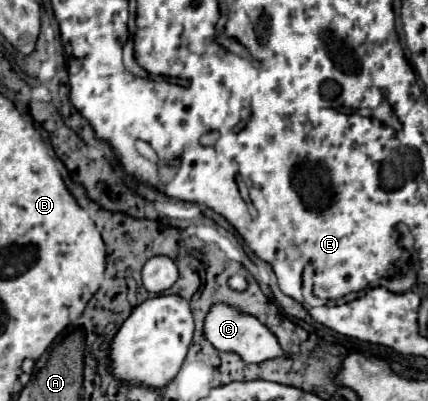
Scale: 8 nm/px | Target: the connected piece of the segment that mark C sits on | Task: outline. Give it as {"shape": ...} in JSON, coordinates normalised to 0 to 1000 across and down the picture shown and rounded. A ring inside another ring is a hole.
{"shape":[[[498,758],[479,788],[479,843],[516,878],[549,878],[568,903],[619,903],[633,893],[661,888],[657,858],[647,838],[591,783],[572,783],[568,773],[540,758]]]}

